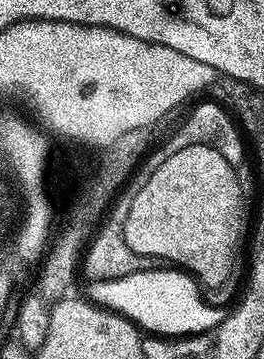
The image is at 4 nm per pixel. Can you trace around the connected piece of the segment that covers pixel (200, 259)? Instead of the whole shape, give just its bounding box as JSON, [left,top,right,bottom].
[122,145,244,290]

